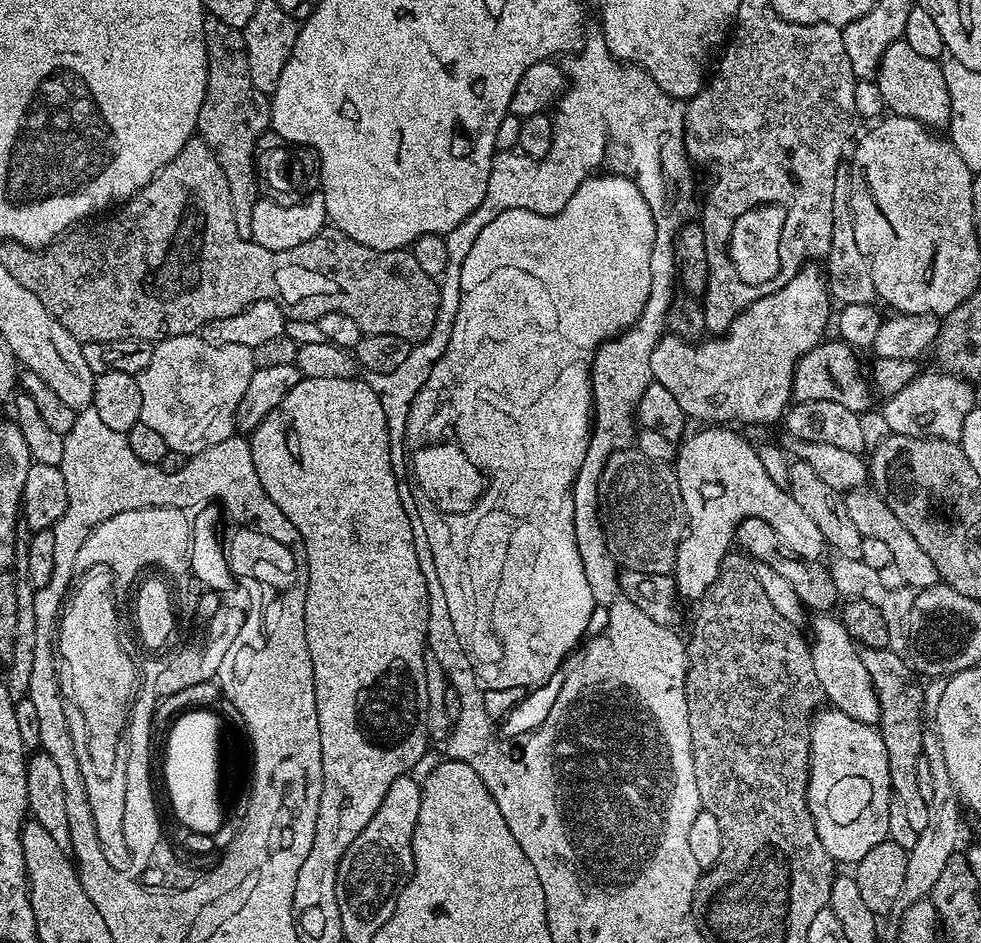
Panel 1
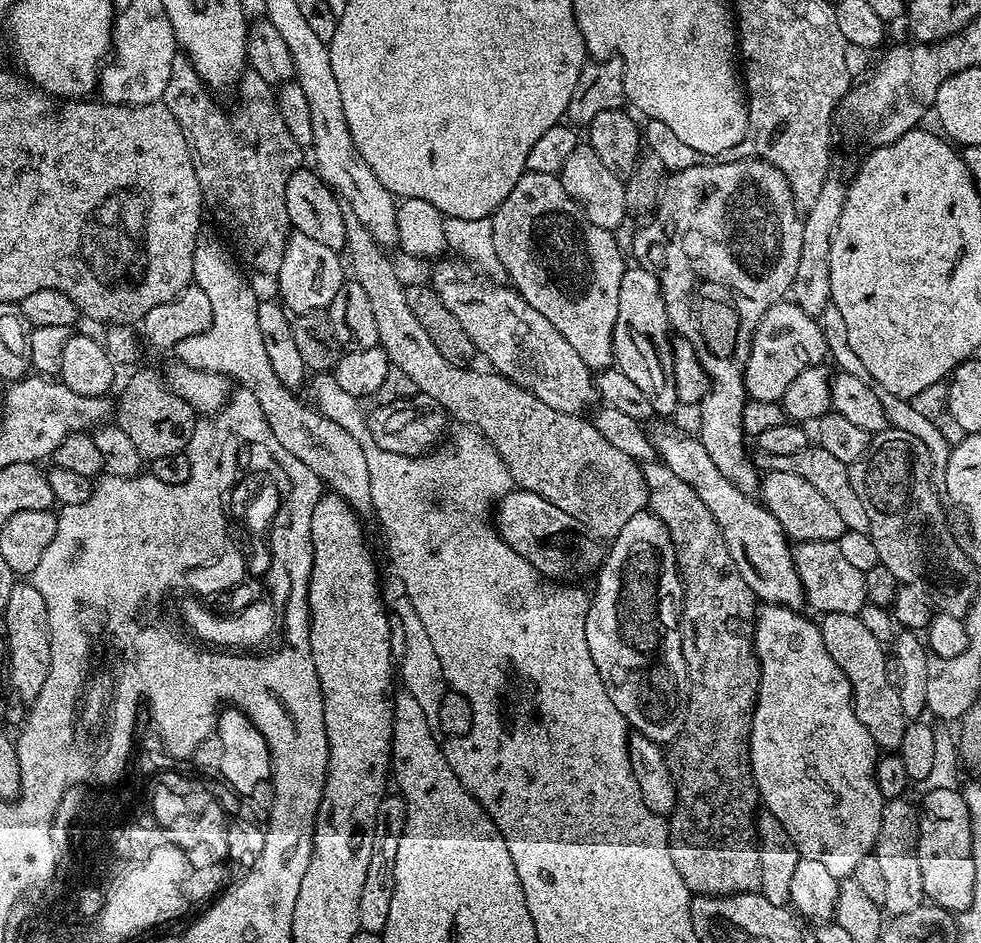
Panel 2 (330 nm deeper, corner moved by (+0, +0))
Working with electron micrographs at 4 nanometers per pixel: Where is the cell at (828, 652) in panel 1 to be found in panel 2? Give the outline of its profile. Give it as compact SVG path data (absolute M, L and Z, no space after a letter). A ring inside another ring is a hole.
M660 424L651 429L650 439L661 463L670 467L682 482L689 483L713 514L730 550L730 558L734 558L734 566L738 566L738 574L746 578L746 586L750 586L757 601L803 609L806 604L804 587L798 578L794 548L778 520L759 501L742 494L728 478L723 477L699 437L688 436L672 426Z

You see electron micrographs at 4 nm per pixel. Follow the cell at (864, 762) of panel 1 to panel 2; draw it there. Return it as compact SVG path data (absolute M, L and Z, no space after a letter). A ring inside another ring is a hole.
M764 604L756 613L756 634L754 643L756 646L756 657L760 660L760 688L756 692L756 708L752 711L752 729L748 739L748 749L750 750L750 762L752 763L752 777L756 783L756 788L760 792L760 799L763 807L790 834L794 846L800 851L801 857L810 862L818 862L830 870L838 878L851 877L854 866L862 862L862 858L873 855L878 830L882 822L882 810L884 809L885 797L880 793L880 787L876 785L876 761L878 759L878 749L874 738L870 738L870 730L858 722L858 714L852 705L852 687L846 678L846 674L830 658L826 650L826 642L822 642L820 625L814 619L807 620L806 617L795 608L783 608L781 604Z

